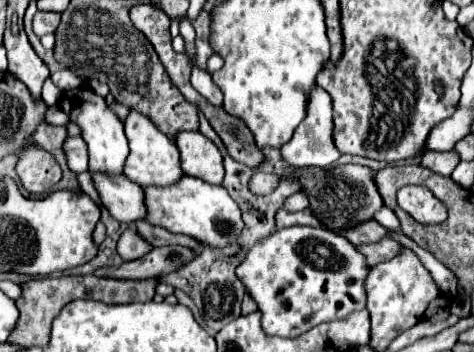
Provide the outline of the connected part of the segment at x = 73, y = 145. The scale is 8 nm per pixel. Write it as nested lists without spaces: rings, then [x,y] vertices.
[[[68,137],[64,143],[64,151],[68,157],[68,167],[74,173],[82,173],[88,169],[88,147],[82,137]]]

